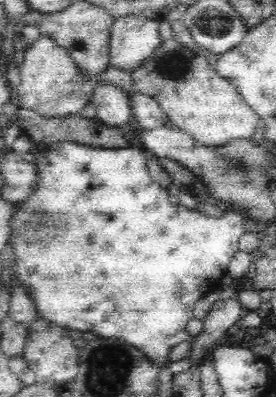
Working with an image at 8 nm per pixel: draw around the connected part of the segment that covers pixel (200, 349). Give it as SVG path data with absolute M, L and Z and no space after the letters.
M217 298L209 312L205 314L202 320L201 332L192 336L189 340L191 343L191 354L177 362L171 362L168 365L169 372L175 376L180 376L183 372L189 370L193 366L197 366L205 360L205 354L217 345L221 340L221 336L226 333L229 326L233 326L237 320L242 318L247 309L243 310L240 301L235 299Z

